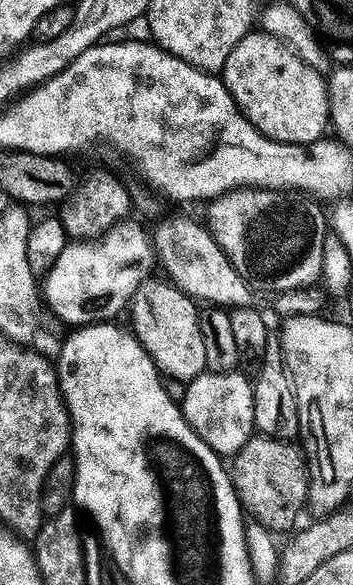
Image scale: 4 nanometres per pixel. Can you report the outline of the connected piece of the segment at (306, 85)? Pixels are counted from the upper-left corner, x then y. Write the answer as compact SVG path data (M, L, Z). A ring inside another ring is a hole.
M250 31L227 58L223 79L239 110L268 140L314 144L330 131L326 77L301 61L289 44L276 35Z

